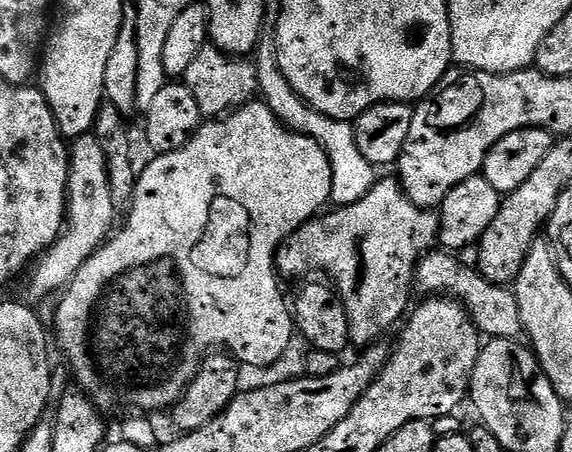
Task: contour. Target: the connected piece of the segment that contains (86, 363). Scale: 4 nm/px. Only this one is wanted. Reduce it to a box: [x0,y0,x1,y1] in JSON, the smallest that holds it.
[54,102,332,414]

